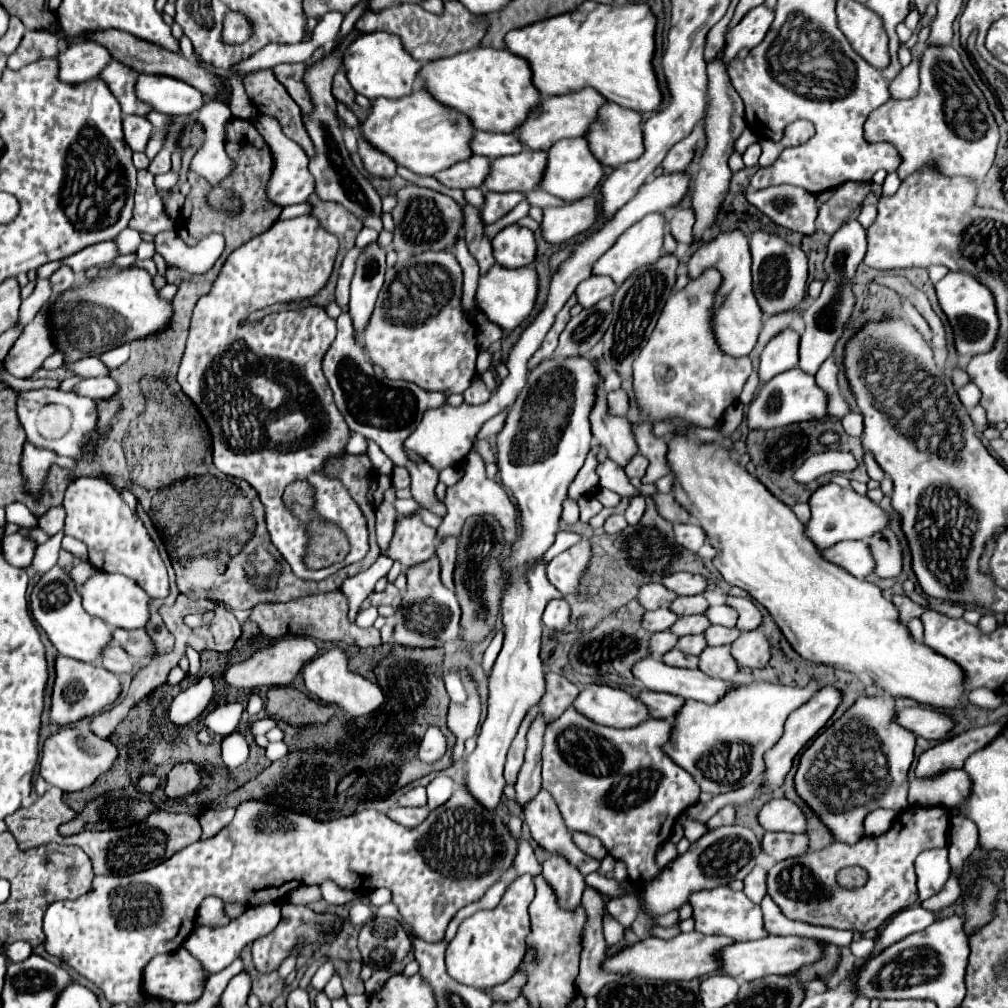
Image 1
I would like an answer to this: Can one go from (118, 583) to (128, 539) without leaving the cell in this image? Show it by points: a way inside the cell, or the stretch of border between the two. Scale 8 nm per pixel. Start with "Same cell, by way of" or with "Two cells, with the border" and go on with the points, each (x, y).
Two cells, with the border (99, 571), (128, 576), (128, 578), (137, 582), (150, 595), (151, 599)

